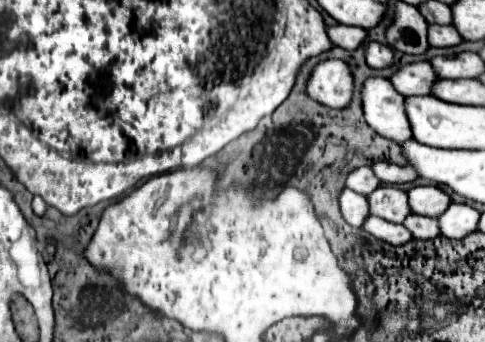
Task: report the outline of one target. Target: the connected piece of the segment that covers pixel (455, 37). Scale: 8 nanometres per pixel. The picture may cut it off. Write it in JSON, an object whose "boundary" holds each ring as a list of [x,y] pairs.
{"boundary":[[[432,24],[428,34],[430,34],[430,46],[436,46],[436,48],[450,48],[450,46],[458,46],[460,42],[464,42],[464,38],[458,34],[454,26]]]}

